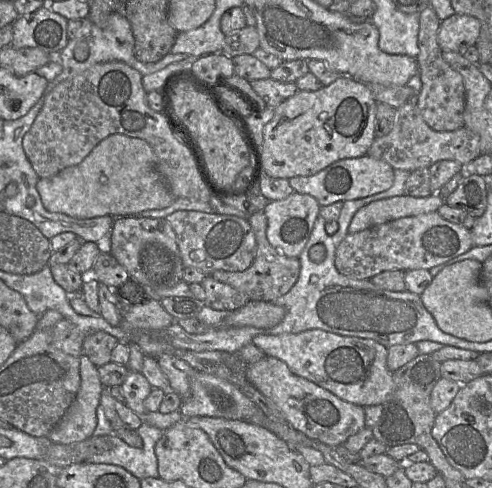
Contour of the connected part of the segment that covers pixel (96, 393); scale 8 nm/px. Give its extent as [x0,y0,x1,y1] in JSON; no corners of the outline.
[47,354,104,444]

